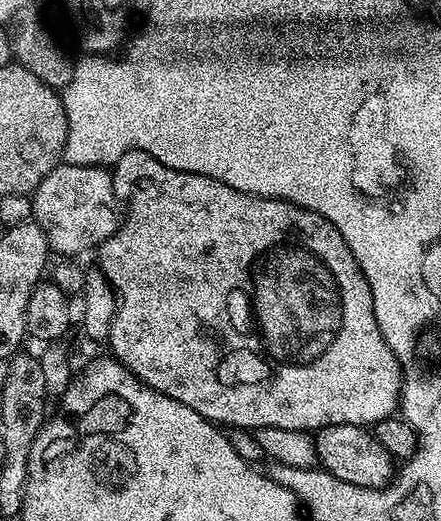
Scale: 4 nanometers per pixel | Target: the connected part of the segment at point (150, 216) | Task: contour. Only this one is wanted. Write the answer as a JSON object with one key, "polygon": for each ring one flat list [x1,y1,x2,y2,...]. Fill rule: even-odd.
{"polygon":[[134,151,125,153,124,156,115,161,113,167,110,169,110,173,116,197,120,201,127,200,127,216,125,212,119,229,105,243,100,244,97,249,97,255,99,255,99,260,97,260,98,267,102,268,111,287,115,289,115,317,111,323,111,335,109,337,109,345,111,344,110,355,118,360,120,364,126,366,140,382,147,384,153,390,157,390,169,398,173,398,177,402,181,402,185,406,189,406,189,410,201,414,216,426,232,424,235,428,251,428,250,430,284,428,285,430,307,432,308,430,327,428,331,424,373,426,378,420,386,420,396,415,397,409,401,404,400,396,405,369,400,364,399,359,393,354,391,347,385,342,385,338,379,329,375,311,373,310,373,298,369,290,369,282,363,276,363,271,359,268,359,264,355,260,355,255,349,250,345,238,341,238,339,231,325,217,308,208,299,208,287,200,271,200,267,196,250,196,241,190,233,190,233,186,225,186,225,182,217,182,208,176,173,170,169,166,157,162,157,158,153,158,144,152]]}

